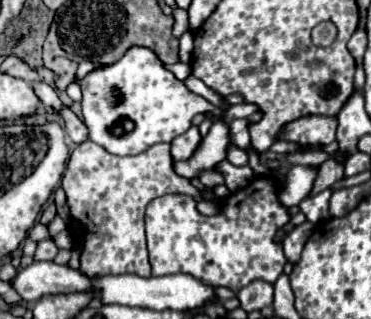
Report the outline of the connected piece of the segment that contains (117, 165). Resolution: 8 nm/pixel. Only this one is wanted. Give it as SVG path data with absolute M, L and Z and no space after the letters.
M91 140L81 142L69 156L67 168L63 172L63 190L67 194L69 206L69 234L81 246L81 266L79 270L89 276L107 276L107 274L137 274L137 276L151 276L151 266L147 258L147 244L145 244L145 208L151 200L165 196L165 194L187 194L197 202L203 202L203 194L173 170L173 158L169 152L169 144L161 142L151 146L149 150L137 156L115 156L109 154L105 148L97 146Z

